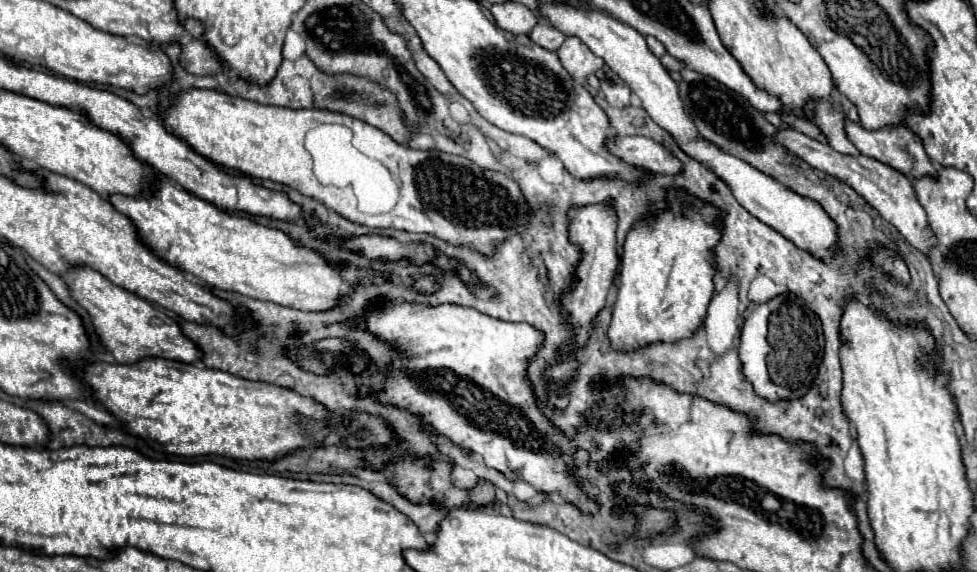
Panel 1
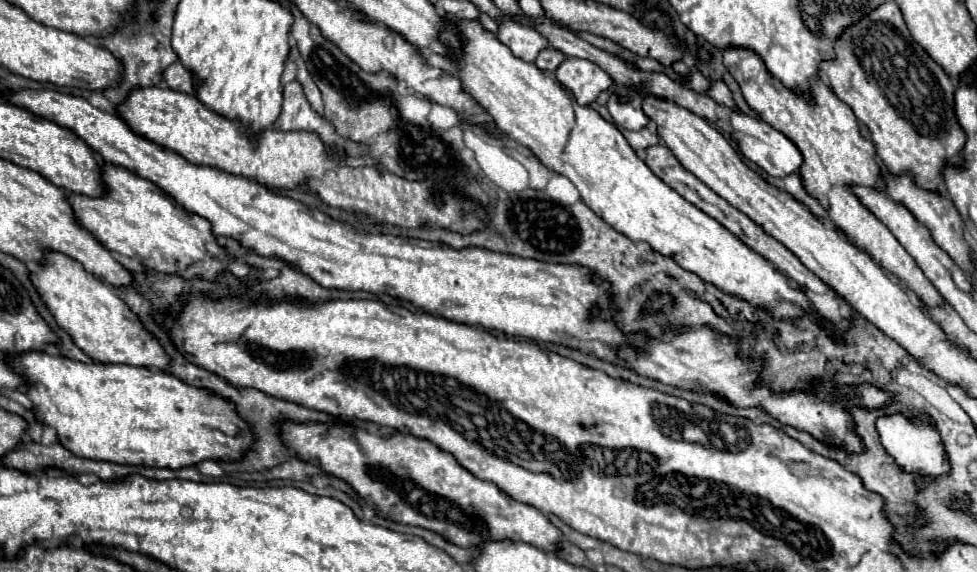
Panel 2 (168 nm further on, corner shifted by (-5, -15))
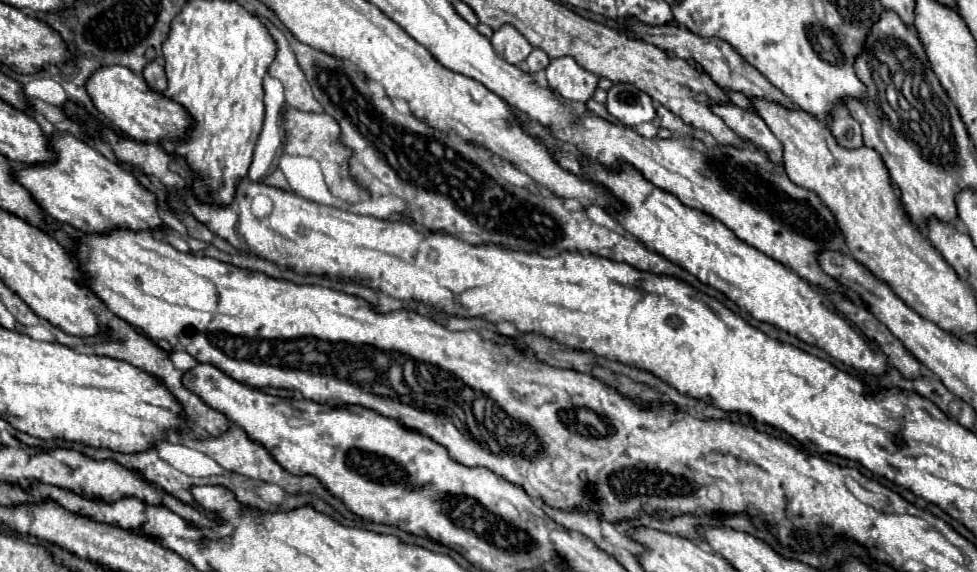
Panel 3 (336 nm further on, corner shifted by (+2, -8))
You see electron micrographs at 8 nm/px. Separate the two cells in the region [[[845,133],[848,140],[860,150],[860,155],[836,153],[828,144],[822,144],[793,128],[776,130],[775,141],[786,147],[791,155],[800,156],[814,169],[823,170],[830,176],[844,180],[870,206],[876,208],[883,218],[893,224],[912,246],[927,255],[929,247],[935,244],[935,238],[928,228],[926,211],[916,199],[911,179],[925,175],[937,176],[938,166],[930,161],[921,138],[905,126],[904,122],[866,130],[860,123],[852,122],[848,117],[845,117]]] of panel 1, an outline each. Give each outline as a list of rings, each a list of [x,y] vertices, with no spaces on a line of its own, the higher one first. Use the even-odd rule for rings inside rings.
[[[845,117],[845,133],[860,150],[861,154],[870,156],[876,160],[880,160],[884,164],[892,168],[896,168],[902,172],[902,175],[913,177],[922,177],[925,175],[937,176],[938,166],[933,164],[924,150],[924,145],[918,135],[914,134],[905,123],[889,124],[882,126],[876,130],[866,130],[860,123],[852,122],[852,120]]]
[[[793,128],[776,130],[775,141],[786,147],[791,155],[800,156],[814,169],[823,170],[830,176],[844,180],[860,196],[863,196],[870,206],[876,208],[883,218],[893,224],[918,251],[927,255],[929,247],[935,244],[934,235],[928,228],[926,211],[918,203],[911,186],[911,177],[902,175],[902,172],[896,168],[864,154],[850,156],[836,153],[828,144],[822,144]]]

